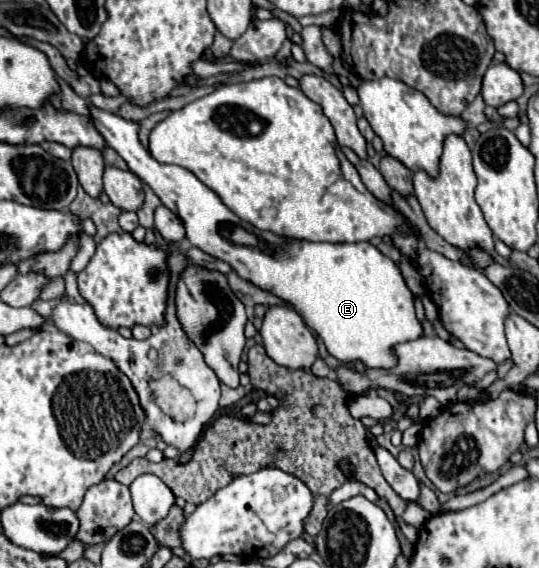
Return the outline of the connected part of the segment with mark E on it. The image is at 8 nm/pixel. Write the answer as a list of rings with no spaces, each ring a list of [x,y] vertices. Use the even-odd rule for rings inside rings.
[[[92,108],[92,120],[98,128],[98,132],[104,136],[106,144],[116,150],[128,164],[128,168],[142,180],[146,182],[156,196],[162,200],[162,204],[174,212],[184,228],[186,228],[186,238],[192,242],[192,246],[204,250],[206,254],[226,262],[232,266],[232,270],[242,276],[242,280],[248,280],[256,288],[262,288],[284,302],[288,302],[294,310],[300,312],[304,322],[312,332],[318,334],[318,338],[324,342],[326,350],[330,356],[334,356],[342,364],[352,364],[352,362],[362,362],[366,368],[384,368],[390,370],[394,364],[398,364],[398,356],[394,348],[402,342],[418,340],[424,336],[424,328],[420,320],[416,318],[414,310],[414,294],[406,286],[406,280],[398,266],[384,256],[374,244],[370,242],[354,242],[354,244],[316,244],[316,242],[306,242],[306,240],[286,240],[274,232],[258,230],[252,224],[240,220],[226,204],[222,204],[222,198],[204,186],[192,172],[180,166],[170,166],[170,164],[160,164],[156,162],[150,152],[140,144],[138,140],[138,124],[132,120],[124,120],[118,114],[104,112],[98,108]],[[234,228],[242,228],[246,232],[252,232],[258,238],[256,246],[242,246],[234,244],[230,240],[230,232]]]

